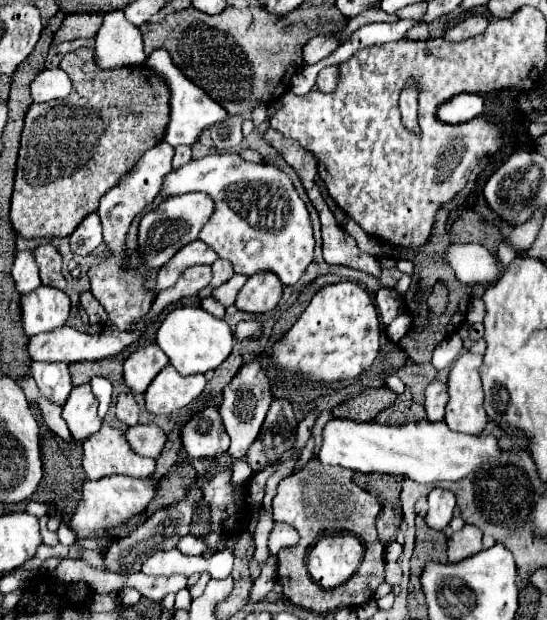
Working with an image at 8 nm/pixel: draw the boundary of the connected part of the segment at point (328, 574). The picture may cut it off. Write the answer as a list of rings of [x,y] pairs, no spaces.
[[[352,533],[322,535],[310,549],[306,565],[312,579],[324,587],[334,589],[346,583],[362,561],[362,545]]]

